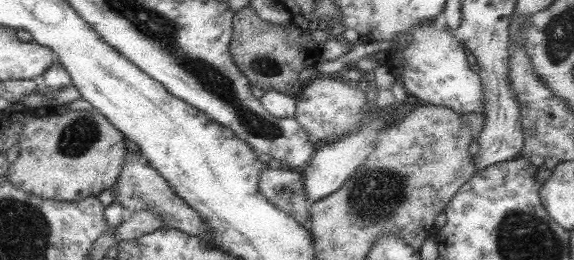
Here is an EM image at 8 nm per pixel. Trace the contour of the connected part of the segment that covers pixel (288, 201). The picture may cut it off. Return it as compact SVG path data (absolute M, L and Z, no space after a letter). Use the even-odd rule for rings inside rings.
M264 169L258 178L258 189L278 209L286 211L290 217L300 221L300 225L309 228L311 202L306 197L301 170Z

